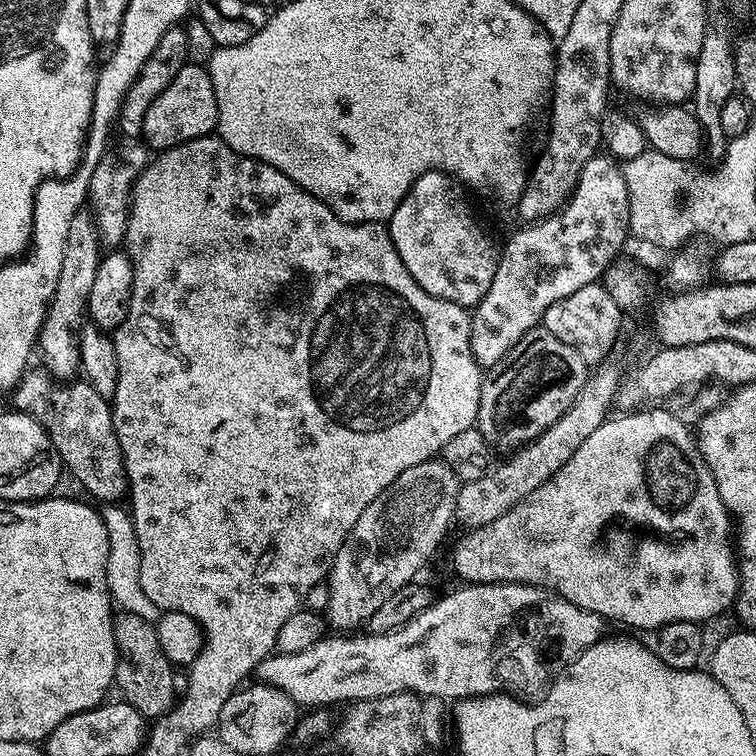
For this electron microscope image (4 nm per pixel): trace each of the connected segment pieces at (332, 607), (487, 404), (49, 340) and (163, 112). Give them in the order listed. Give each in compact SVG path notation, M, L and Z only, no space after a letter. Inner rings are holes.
M433 458L426 462L418 462L418 466L410 466L410 470L402 470L398 478L358 518L354 530L346 538L342 550L332 563L332 569L328 572L328 610L326 620L336 630L356 630L359 626L367 625L369 618L402 586L413 583L416 576L424 568L424 563L435 554L448 532L448 523L453 523L455 514L455 500L462 482L450 470L450 466L443 459Z
M543 326L531 328L493 368L487 369L480 385L480 405L474 427L482 434L489 449L497 448L503 454L514 453L538 439L548 427L566 414L589 375L589 365L585 364L578 350L566 346L562 338L554 338L554 334L550 334L550 330Z
M82 210L74 214L74 218L70 218L70 231L66 234L66 251L62 253L62 270L58 273L58 286L54 286L54 298L48 303L48 313L44 315L38 341L38 360L40 356L41 362L44 363L41 364L43 371L57 381L71 381L75 377L72 375L80 372L80 330L86 323L88 299L94 286L94 278L98 275L101 255L102 249L100 240L96 237L96 226L89 213Z
M189 62L178 70L178 74L174 74L174 82L170 82L170 86L166 86L166 90L162 90L154 102L150 102L142 140L149 149L163 150L194 138L211 136L217 128L218 98L214 98L214 82L205 65Z

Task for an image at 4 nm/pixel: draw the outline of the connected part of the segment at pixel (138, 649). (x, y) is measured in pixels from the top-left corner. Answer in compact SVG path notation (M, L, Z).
M120 610L115 613L112 625L116 643L115 687L120 687L120 692L124 695L121 697L146 718L163 716L174 706L178 696L178 684L176 688L176 680L172 677L174 665L168 661L166 654L162 654L155 623L133 612Z

